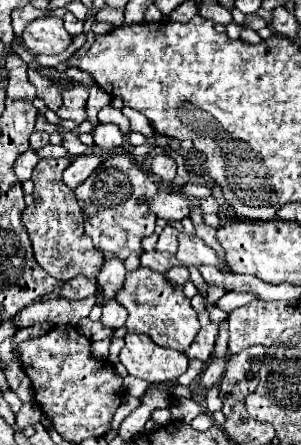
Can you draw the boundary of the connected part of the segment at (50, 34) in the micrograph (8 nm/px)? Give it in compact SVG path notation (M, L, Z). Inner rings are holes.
M44 16L32 20L24 28L22 42L32 54L60 54L70 46L72 36L66 32L60 18Z

